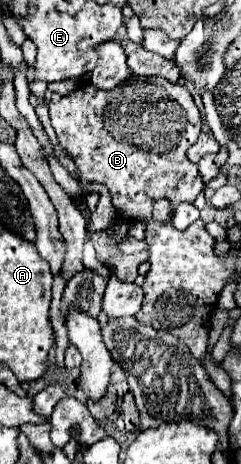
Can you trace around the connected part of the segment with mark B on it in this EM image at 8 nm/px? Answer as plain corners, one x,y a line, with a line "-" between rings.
132,75
126,83
110,91
94,89
90,83
80,83
72,93
64,95
58,103
50,103
50,123
56,131
58,143
68,151
78,169
78,181
84,189
92,183
106,185
116,209
118,221
150,221
152,205
158,199
170,201
170,219
180,203
194,203
204,191
204,181
196,163
188,163
186,151
198,141
202,129
200,111
184,85
172,85
164,77
138,77

